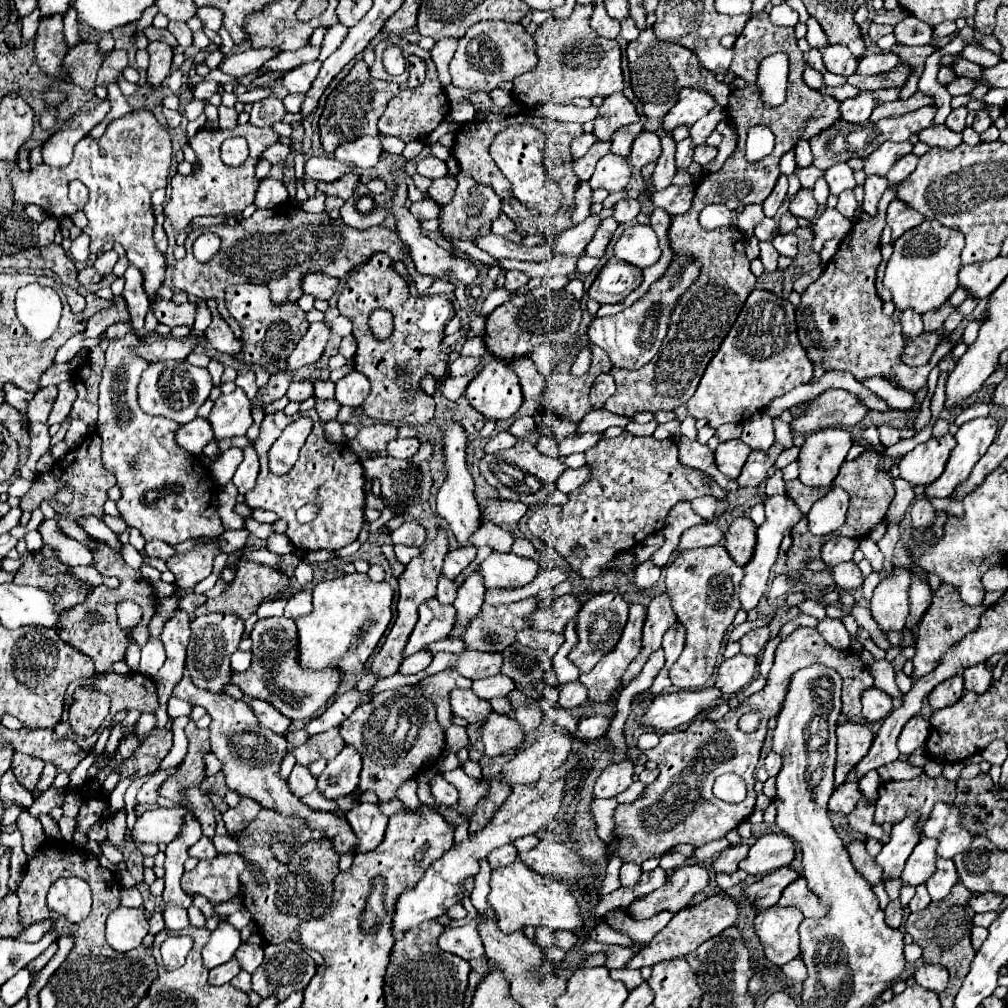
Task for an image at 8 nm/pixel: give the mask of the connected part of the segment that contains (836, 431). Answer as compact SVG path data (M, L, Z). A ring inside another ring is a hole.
M825 428L809 434L797 458L799 480L805 486L831 486L851 446L851 434L843 428Z

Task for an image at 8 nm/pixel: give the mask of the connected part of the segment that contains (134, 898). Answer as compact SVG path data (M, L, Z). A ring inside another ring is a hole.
M129 887L121 889L120 902L125 907L139 908L143 904L143 899L137 887Z

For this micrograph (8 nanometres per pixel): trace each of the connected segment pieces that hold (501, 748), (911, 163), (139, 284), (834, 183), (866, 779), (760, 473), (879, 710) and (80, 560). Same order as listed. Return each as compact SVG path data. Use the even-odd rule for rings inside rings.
M497 712L489 714L481 732L483 732L483 744L487 748L487 756L491 758L501 756L507 750L519 750L525 738L525 732L515 718L501 716Z
M909 154L905 158L901 158L899 162L895 162L895 166L891 168L891 172L887 174L887 180L891 182L903 182L915 168L917 168L917 156L915 154Z
M133 266L127 268L125 272L125 288L123 288L123 296L127 300L129 312L131 312L131 326L135 332L143 330L143 318L149 310L149 296L143 290L143 276L139 270L135 270Z
M841 162L841 164L835 164L831 170L825 172L825 180L831 188L831 194L841 194L843 190L847 188L855 188L855 178L853 178L853 170Z
M871 770L859 781L859 788L867 799L876 801L881 784L883 784L883 781L877 771Z
M775 440L775 444L769 448L769 450L763 450L763 452L751 452L745 466L743 466L743 472L741 476L737 478L739 486L741 488L747 488L747 486L759 486L765 478L767 478L767 470L775 464L777 456L783 452L783 444Z
M869 688L863 692L863 718L869 722L869 724L875 724L875 722L881 722L889 716L889 712L893 710L893 704L891 704L891 696L881 692L879 688Z
M45 520L43 526L37 528L39 534L43 536L43 542L51 548L51 552L63 562L65 566L91 566L93 556L87 546L83 546L77 540L71 540L59 532L57 520Z

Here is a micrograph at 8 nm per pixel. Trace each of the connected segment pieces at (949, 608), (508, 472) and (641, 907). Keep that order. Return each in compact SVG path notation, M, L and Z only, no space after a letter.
M941 584L933 596L933 604L927 610L925 620L919 624L919 638L917 638L917 654L913 658L915 664L915 674L911 676L913 680L929 674L939 666L939 660L943 658L943 652L957 644L963 636L975 632L979 628L979 618L983 616L987 608L985 606L969 606L959 598L959 590L951 588L951 584Z
M521 440L509 450L501 450L497 454L483 456L479 468L481 468L481 474L485 476L485 480L499 492L499 498L511 500L511 502L523 502L527 506L545 504L549 500L551 492L557 488L559 476L567 470L563 460L549 458L549 456L541 454L533 444L527 444Z
M699 864L683 866L677 868L661 888L643 898L637 898L629 906L629 910L633 912L635 920L647 920L661 910L669 910L675 914L683 910L689 904L689 900L707 886L709 886L709 872L703 866Z

